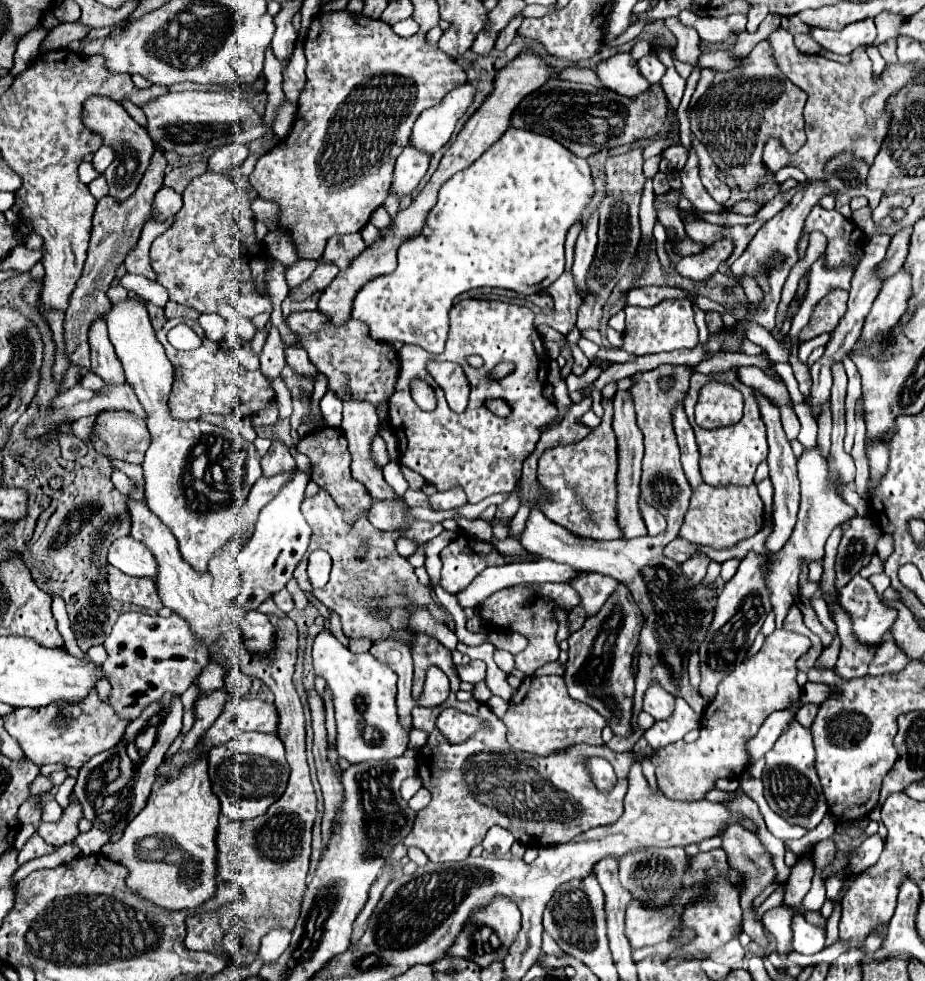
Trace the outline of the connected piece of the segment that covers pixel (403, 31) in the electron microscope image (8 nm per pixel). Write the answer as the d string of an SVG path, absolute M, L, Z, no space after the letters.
M406 18L406 20L398 22L398 24L394 24L392 28L394 28L394 32L396 32L398 36L412 36L412 34L418 30L418 24L416 24L412 18Z

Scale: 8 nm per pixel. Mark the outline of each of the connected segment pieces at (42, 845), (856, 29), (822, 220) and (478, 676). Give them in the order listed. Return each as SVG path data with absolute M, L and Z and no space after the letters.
M34 834L24 844L24 848L18 852L18 864L24 864L24 862L28 862L32 858L40 858L40 856L46 856L46 854L52 854L52 852L56 852L56 848L46 844L38 834Z
M872 18L848 24L842 30L824 30L824 28L814 28L812 30L814 40L836 54L850 54L854 48L872 44L876 40L876 26Z
M816 204L804 222L804 234L810 236L812 232L822 232L828 240L824 256L828 270L848 266L854 270L858 268L864 252L856 254L856 258L852 258L852 254L864 244L866 234L850 218L844 218L836 210L824 210L820 204Z
M472 660L470 664L458 668L458 676L464 682L472 682L472 684L482 682L486 676L486 664L482 660Z

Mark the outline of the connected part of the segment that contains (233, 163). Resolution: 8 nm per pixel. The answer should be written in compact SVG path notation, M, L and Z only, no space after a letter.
M226 144L222 148L216 148L214 154L208 158L208 170L216 174L232 172L246 160L246 156L248 156L246 144Z

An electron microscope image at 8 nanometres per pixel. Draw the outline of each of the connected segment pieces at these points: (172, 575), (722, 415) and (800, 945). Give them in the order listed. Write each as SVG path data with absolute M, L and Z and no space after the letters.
M126 498L126 508L128 508L128 514L130 514L130 536L134 540L144 542L148 546L148 550L156 558L156 564L158 564L156 590L158 590L158 596L160 596L162 604L172 608L180 616L184 616L190 622L190 626L194 628L194 632L206 640L208 648L212 648L216 638L222 632L228 632L232 626L222 622L220 612L212 604L210 588L204 586L204 584L210 584L210 574L194 570L182 558L182 554L178 552L178 540L174 540L174 534L170 532L170 528L166 528L162 524L162 520L158 520L158 516L154 516L154 512L150 512L146 502L138 502L138 500L132 500L132 498Z
M710 382L702 386L696 404L696 424L702 428L720 428L736 424L742 418L742 394L736 388Z
M792 914L792 930L794 930L794 950L800 954L816 954L824 948L824 930L808 924L802 914Z

